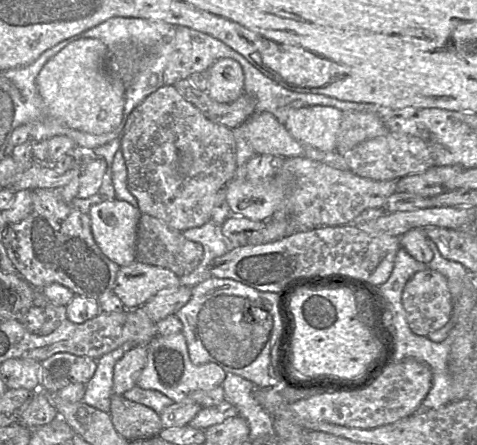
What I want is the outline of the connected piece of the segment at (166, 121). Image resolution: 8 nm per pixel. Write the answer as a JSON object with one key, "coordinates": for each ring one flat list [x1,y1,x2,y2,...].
{"coordinates":[[173,85,161,86,134,108,126,119,120,142,127,167,127,186,137,200,138,209,180,232,211,220,218,192,237,170,233,130,208,119]]}

